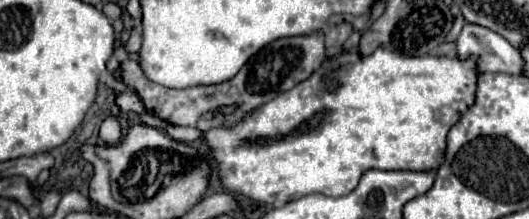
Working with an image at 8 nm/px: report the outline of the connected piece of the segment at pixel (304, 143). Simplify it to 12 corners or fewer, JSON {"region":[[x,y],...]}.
{"region":[[343,51],[205,141],[261,203],[437,171],[477,57]]}

